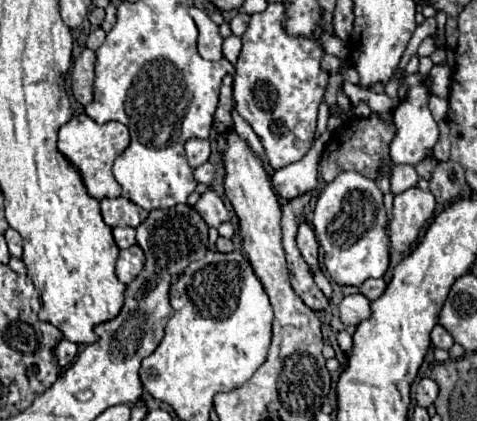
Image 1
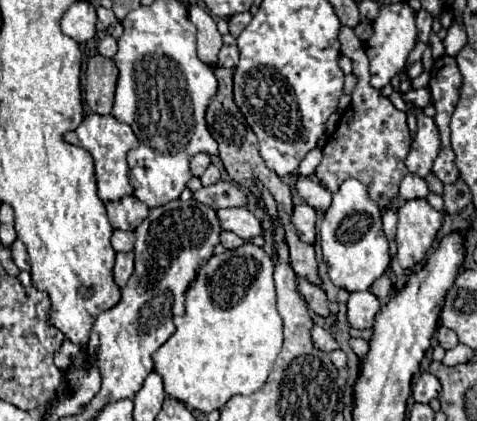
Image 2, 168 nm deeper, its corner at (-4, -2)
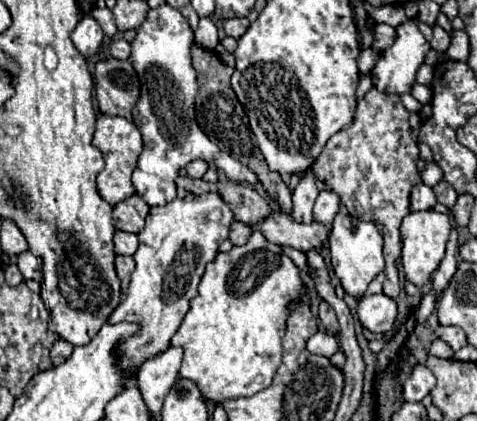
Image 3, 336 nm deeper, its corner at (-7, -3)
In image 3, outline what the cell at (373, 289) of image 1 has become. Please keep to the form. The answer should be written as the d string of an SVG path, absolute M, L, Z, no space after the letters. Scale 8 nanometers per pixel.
M370 89L364 99L358 101L356 119L352 127L332 135L332 139L328 139L324 151L312 165L316 177L340 197L342 205L352 217L372 221L382 233L386 259L384 295L392 299L396 299L400 293L398 267L394 263L400 257L402 249L400 223L410 213L412 187L422 181L416 167L420 123L420 115L410 113L402 105L398 95Z

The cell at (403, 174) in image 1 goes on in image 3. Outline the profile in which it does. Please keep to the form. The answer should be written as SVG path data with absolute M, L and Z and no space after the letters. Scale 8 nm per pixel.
M420 183L412 189L412 197L410 197L410 203L412 203L412 211L428 211L436 205L436 197L434 197L434 191Z

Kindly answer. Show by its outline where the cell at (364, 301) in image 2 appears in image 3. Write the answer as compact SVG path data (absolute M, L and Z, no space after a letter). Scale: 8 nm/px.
M368 295L358 299L358 319L372 333L386 333L392 329L396 319L396 301L380 295Z

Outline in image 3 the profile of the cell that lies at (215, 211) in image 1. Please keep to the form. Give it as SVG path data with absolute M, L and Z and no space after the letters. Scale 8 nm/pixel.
M274 213L266 217L260 225L256 225L256 229L264 231L264 237L270 243L276 243L280 247L294 247L302 253L320 251L330 235L328 227L322 223L298 223L292 215L286 213Z

